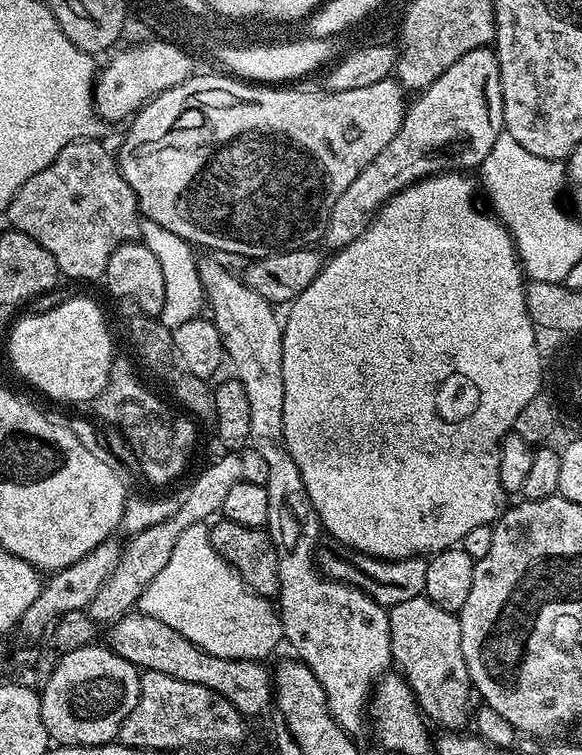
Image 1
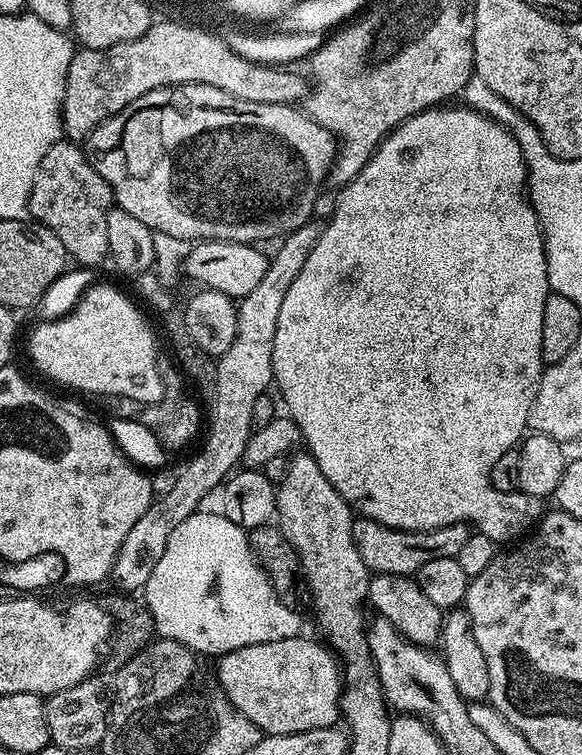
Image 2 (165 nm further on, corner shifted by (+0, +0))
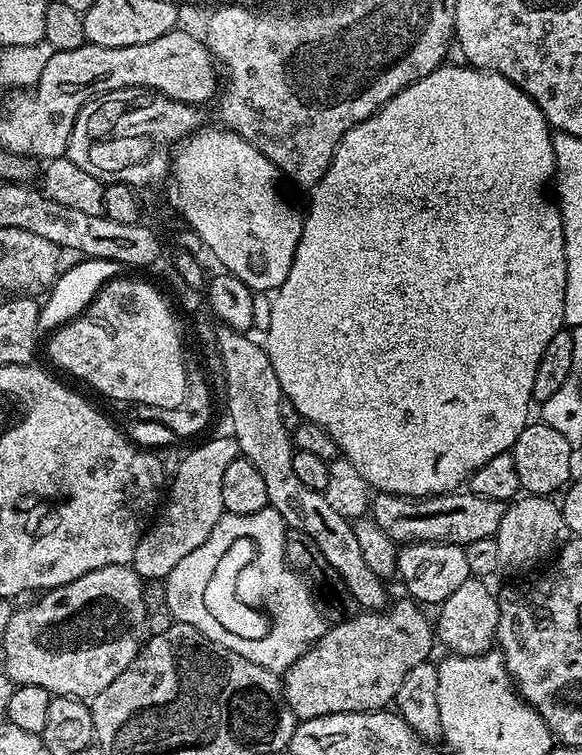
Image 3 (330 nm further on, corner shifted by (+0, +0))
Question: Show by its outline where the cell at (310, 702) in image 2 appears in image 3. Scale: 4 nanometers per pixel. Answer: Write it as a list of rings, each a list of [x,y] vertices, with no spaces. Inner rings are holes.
[[[403,599],[387,610],[364,610],[361,616],[352,614],[341,624],[331,625],[322,639],[287,668],[282,676],[284,701],[297,721],[326,714],[379,712],[395,701],[406,674],[431,657],[434,645],[434,624],[427,611]]]

